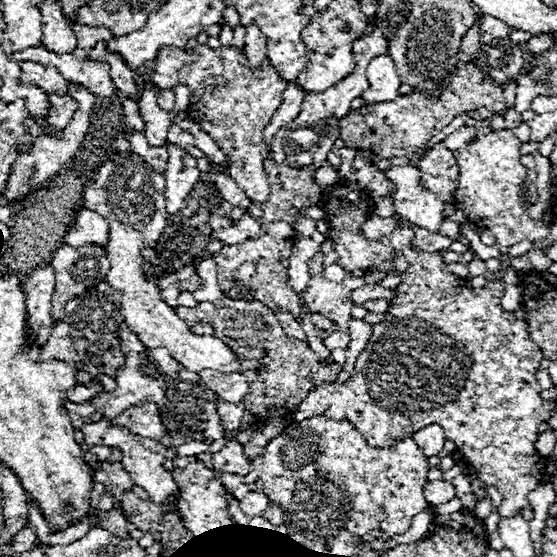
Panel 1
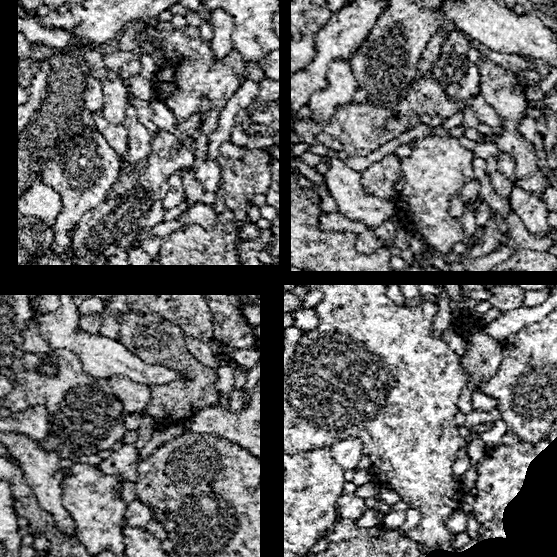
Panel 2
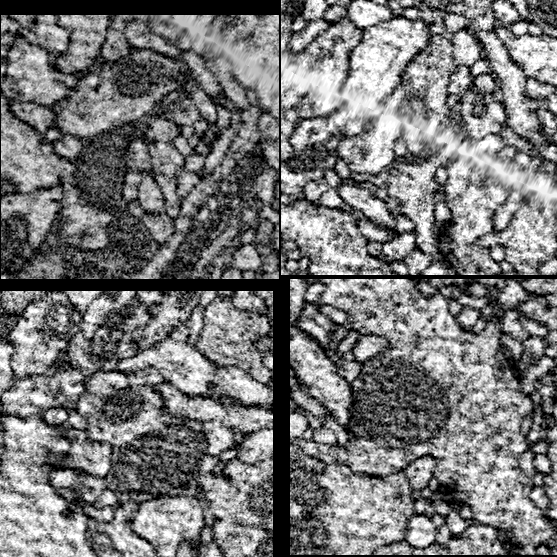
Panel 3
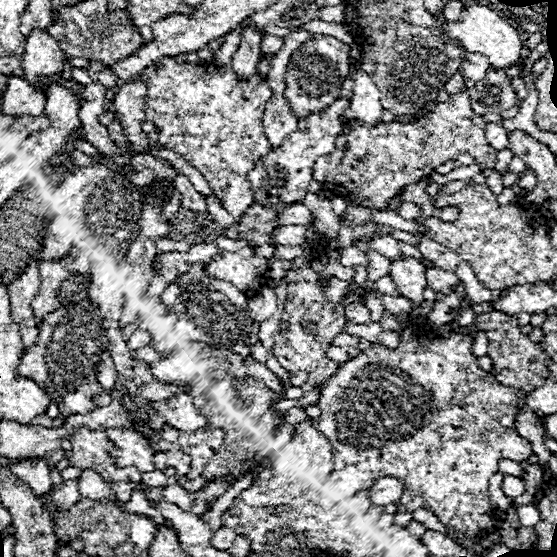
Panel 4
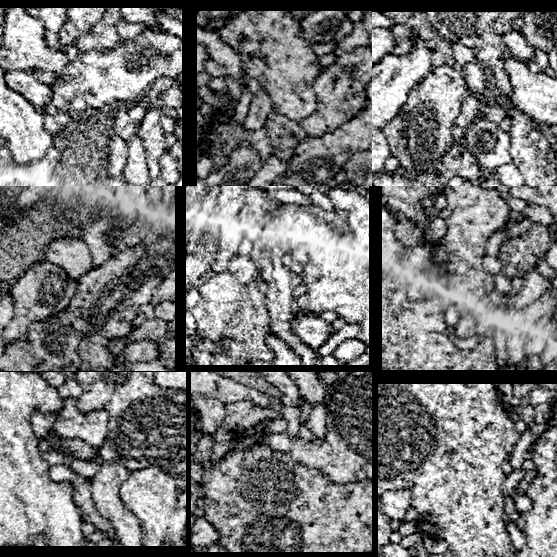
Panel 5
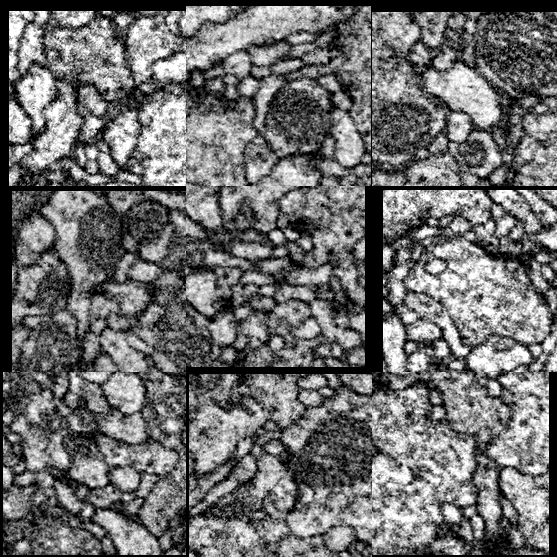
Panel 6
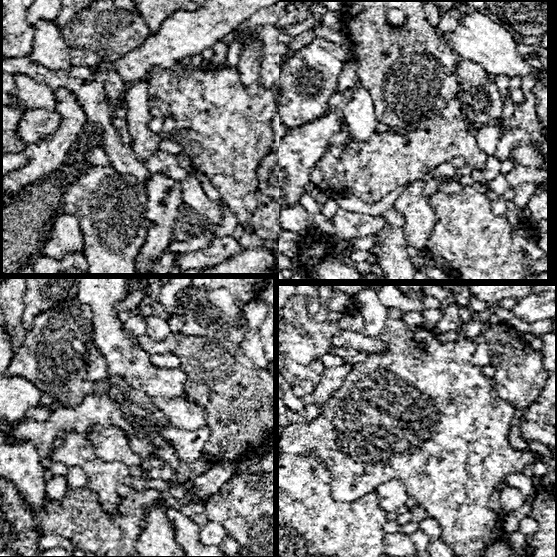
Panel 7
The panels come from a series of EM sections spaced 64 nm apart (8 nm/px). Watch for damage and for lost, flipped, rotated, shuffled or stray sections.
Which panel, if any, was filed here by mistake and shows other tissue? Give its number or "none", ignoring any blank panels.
none

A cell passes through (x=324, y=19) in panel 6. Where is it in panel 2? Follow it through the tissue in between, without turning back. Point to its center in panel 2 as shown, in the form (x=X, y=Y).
(x=101, y=19)

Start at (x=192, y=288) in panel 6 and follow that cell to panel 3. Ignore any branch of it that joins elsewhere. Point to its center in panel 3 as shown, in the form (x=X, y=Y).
(x=229, y=336)

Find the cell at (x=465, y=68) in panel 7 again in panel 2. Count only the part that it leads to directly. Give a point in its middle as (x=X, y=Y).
(x=459, y=43)

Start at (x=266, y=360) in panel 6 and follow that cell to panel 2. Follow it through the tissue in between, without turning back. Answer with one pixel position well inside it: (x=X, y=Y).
(x=229, y=326)

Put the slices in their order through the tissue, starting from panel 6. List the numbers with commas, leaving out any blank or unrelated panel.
6, 4, 7, 1, 2, 5, 3

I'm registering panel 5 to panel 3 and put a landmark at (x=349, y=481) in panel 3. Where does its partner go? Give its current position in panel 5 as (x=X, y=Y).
(x=328, y=483)

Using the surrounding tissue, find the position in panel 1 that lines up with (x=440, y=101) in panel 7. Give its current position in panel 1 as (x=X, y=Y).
(x=461, y=54)

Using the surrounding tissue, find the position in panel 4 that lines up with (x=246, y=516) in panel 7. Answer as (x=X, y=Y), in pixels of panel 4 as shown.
(x=256, y=521)

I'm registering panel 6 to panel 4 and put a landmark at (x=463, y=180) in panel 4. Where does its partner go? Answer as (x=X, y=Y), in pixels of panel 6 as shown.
(x=450, y=232)

